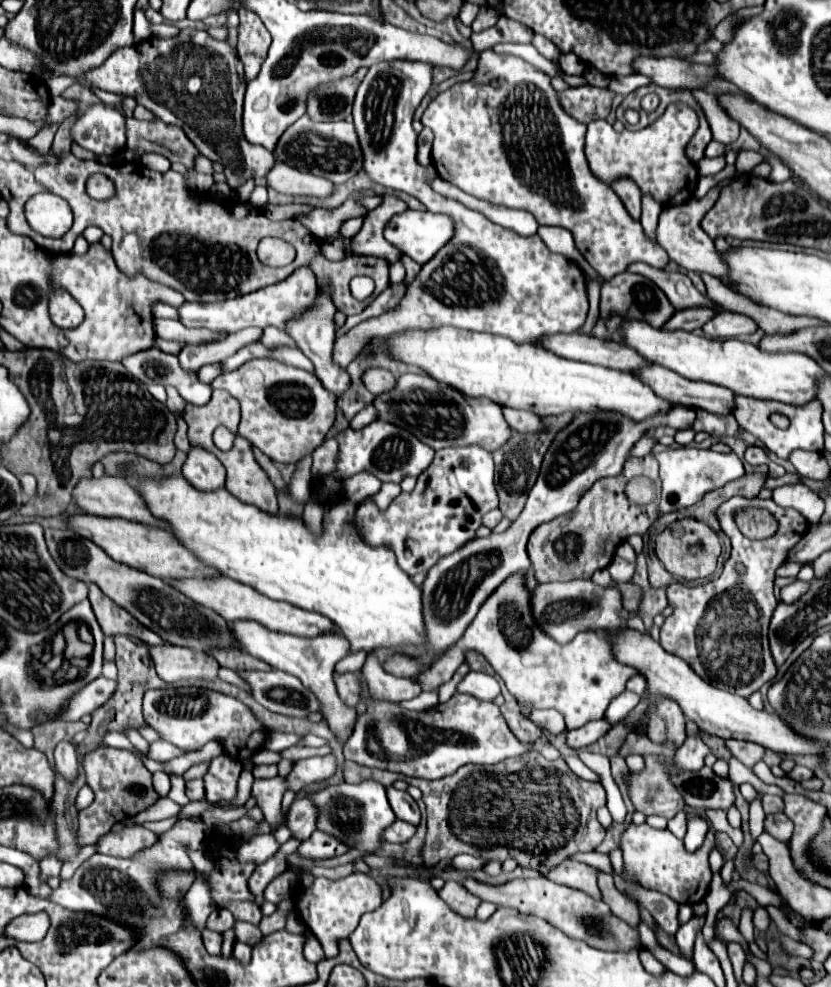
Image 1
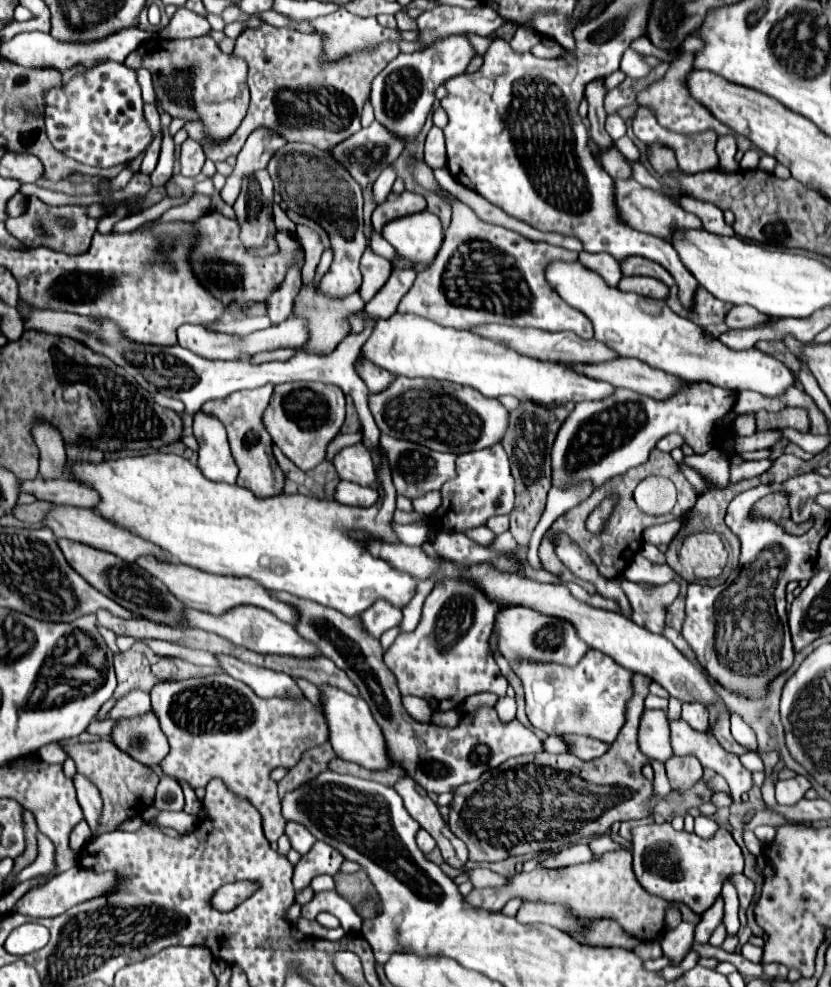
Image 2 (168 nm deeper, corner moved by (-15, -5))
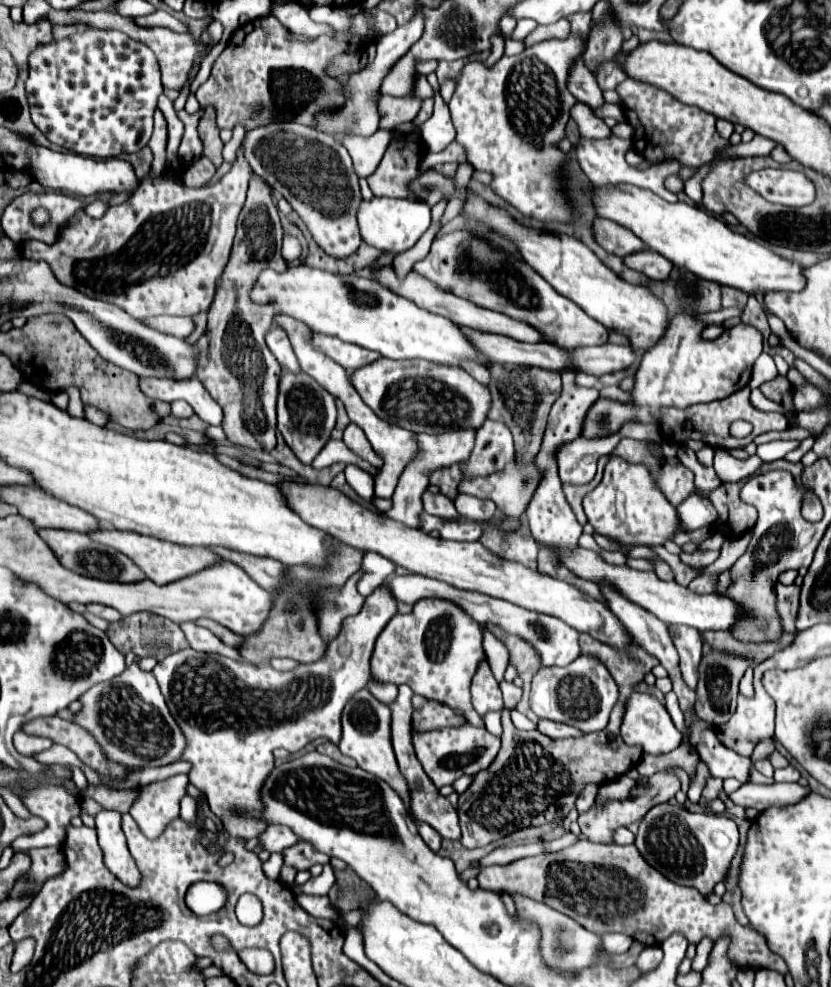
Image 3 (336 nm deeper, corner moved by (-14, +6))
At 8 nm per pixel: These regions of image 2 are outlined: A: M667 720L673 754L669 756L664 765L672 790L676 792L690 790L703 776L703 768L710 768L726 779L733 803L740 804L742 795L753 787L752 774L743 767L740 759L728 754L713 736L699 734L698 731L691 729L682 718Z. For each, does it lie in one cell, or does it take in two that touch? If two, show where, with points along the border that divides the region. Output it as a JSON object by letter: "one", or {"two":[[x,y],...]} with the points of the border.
{"A":{"two":[[673,754],[693,754],[703,767]]}}

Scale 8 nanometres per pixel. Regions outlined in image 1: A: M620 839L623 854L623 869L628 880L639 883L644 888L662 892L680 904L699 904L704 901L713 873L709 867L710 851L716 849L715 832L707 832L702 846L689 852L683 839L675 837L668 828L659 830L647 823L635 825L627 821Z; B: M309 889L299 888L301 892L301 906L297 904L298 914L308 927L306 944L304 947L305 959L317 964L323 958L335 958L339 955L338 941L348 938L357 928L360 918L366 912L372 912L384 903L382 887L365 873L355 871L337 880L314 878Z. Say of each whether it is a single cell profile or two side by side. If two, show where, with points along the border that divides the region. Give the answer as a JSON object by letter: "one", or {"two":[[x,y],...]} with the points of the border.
{"A":"one","B":{"two":[[308,932],[311,932],[316,937],[326,957]]}}

